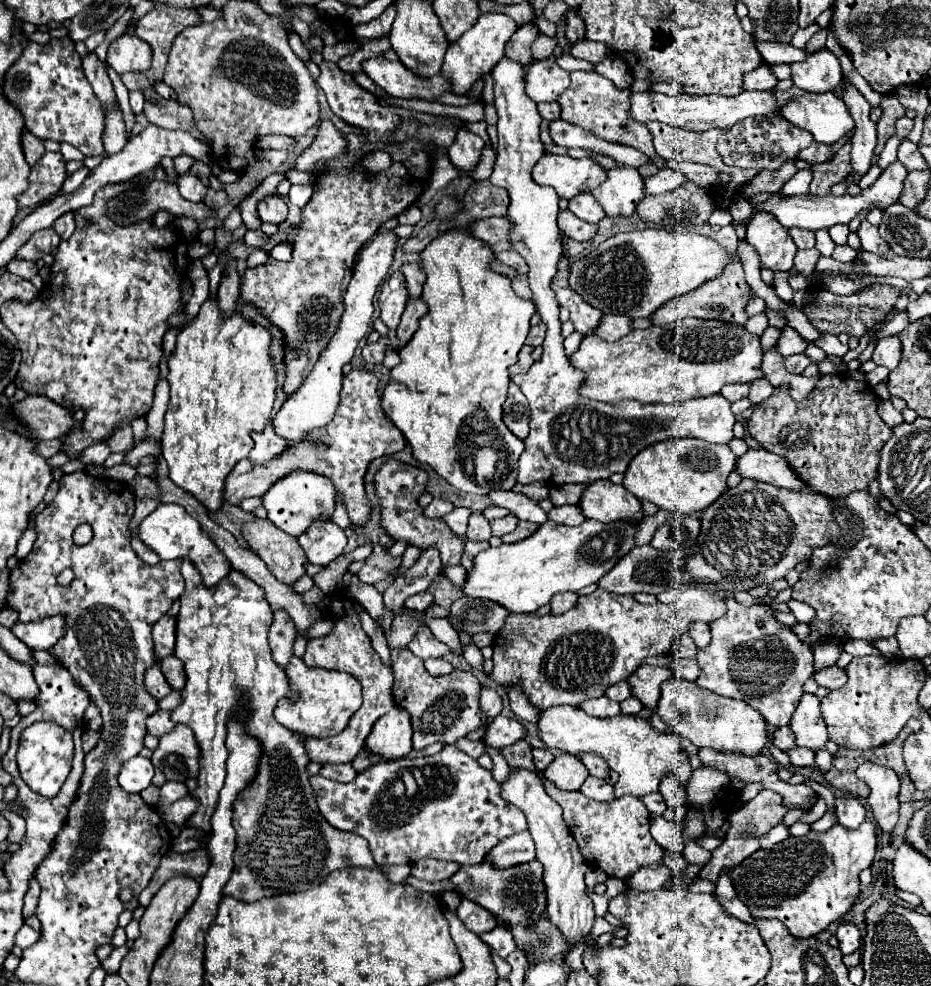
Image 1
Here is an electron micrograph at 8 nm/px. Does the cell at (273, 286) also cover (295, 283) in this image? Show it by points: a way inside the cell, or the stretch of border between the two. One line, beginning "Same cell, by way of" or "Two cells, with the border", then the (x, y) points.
Same cell, by way of (284, 286)

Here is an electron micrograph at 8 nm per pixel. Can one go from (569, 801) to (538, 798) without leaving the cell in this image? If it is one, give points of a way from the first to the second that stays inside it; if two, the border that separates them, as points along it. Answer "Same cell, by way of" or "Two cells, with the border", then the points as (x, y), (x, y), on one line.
Two cells, with the border (510, 771), (525, 769), (532, 770), (537, 774), (542, 780), (547, 794), (561, 806), (563, 820), (569, 827), (573, 838), (577, 841), (582, 855)

